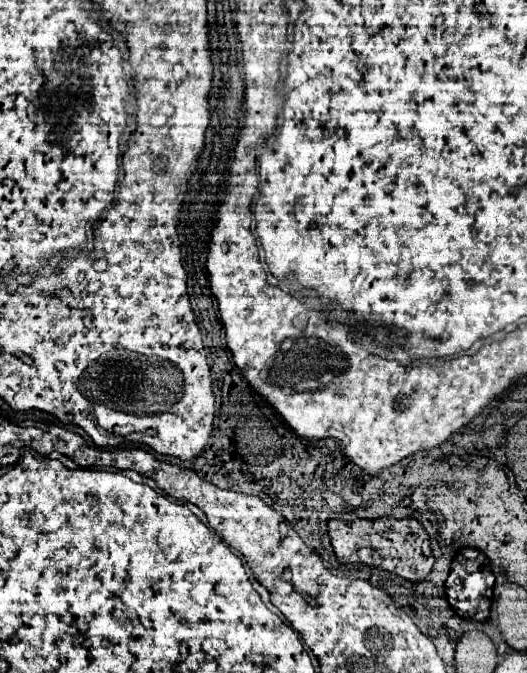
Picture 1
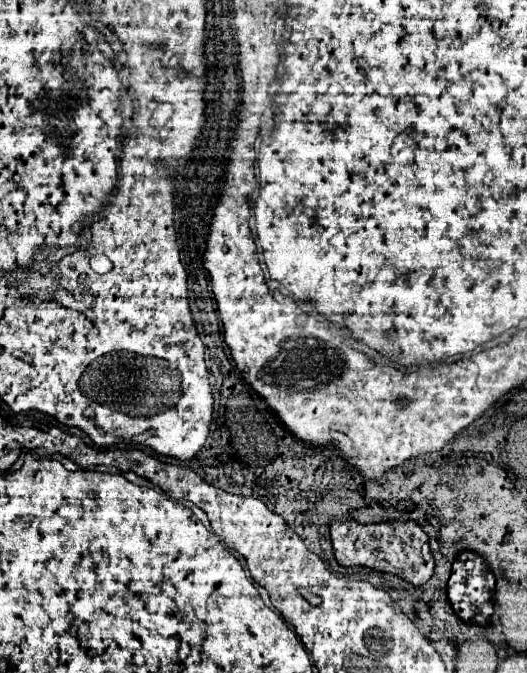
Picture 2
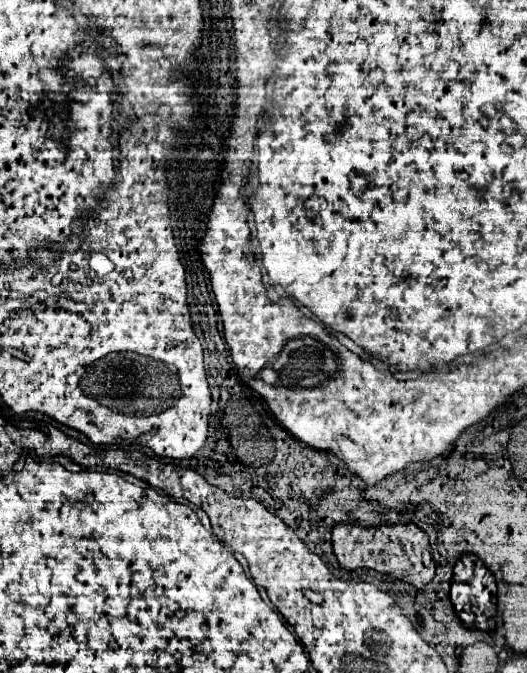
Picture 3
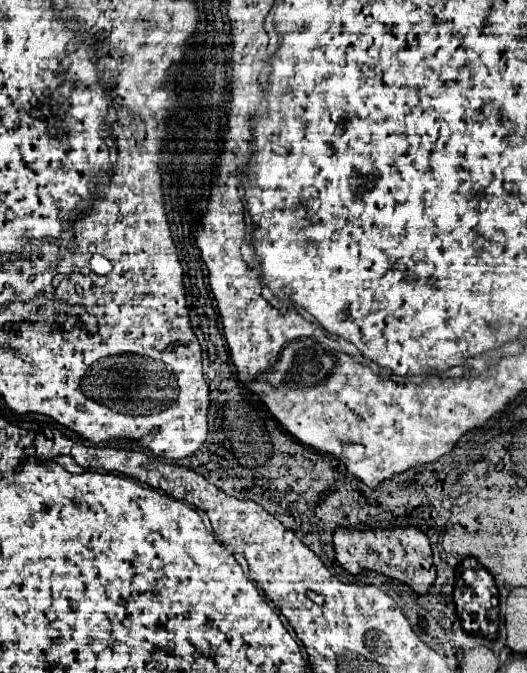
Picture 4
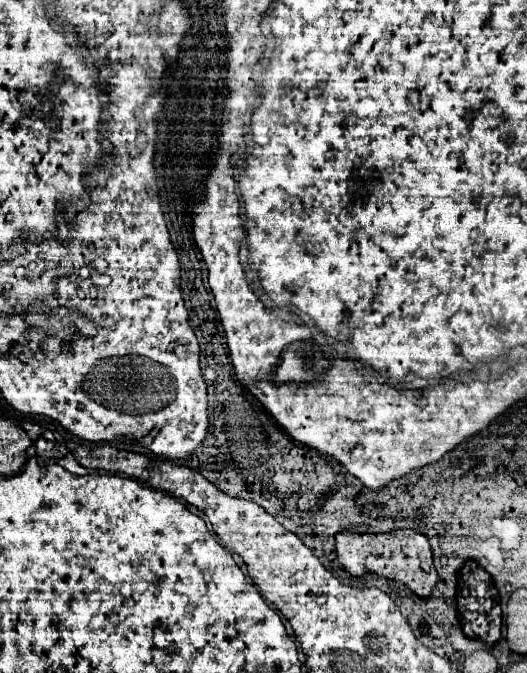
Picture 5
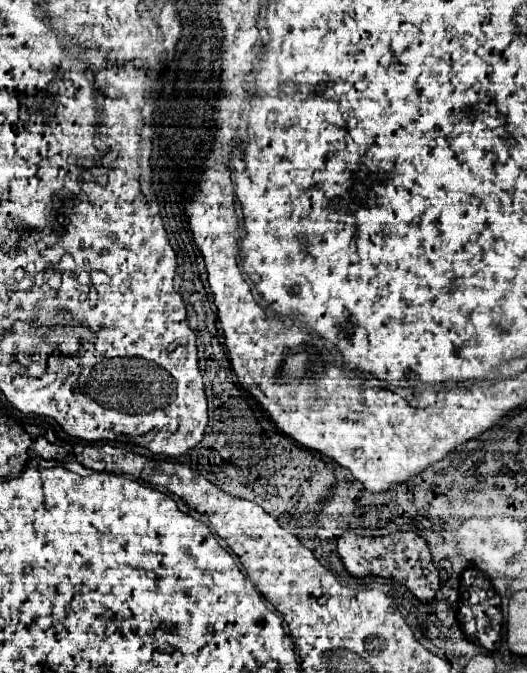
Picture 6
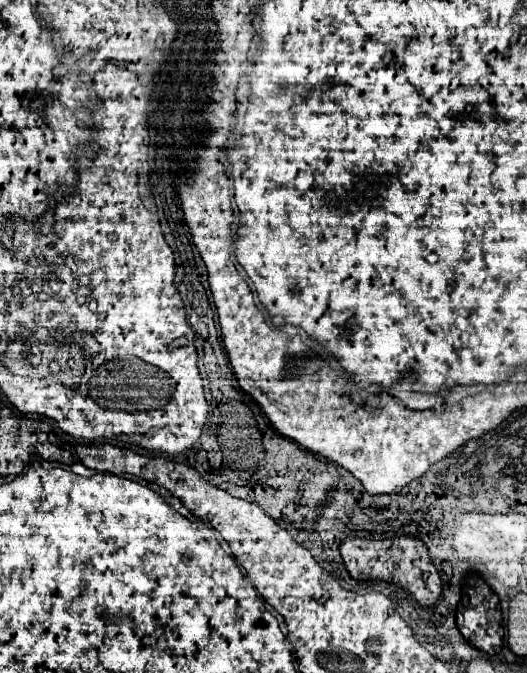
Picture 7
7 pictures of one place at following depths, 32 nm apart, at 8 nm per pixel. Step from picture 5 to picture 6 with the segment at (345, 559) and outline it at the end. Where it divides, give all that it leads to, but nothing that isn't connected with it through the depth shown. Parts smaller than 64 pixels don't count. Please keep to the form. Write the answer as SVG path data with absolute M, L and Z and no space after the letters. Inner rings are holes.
M412 530L394 532L390 536L378 536L378 538L356 536L352 532L346 532L338 538L336 544L338 544L340 560L352 576L362 578L362 576L374 574L374 576L390 578L390 580L404 584L414 596L418 596L418 600L422 600L422 602L434 600L440 578L438 578L438 572L434 568L426 540L422 536L418 536L416 532L412 532Z

